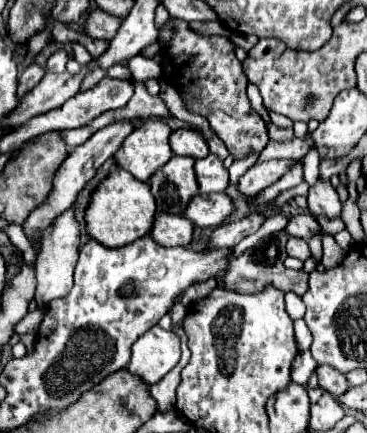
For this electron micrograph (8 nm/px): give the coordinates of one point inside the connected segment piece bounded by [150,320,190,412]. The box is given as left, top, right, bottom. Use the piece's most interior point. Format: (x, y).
(164, 391)

